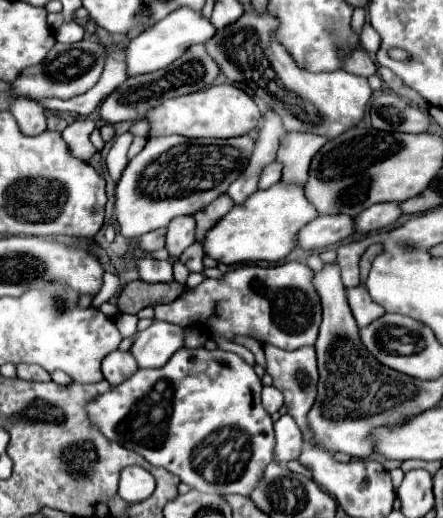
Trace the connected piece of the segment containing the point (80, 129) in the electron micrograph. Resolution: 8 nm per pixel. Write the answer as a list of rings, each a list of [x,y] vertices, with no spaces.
[[[74,120],[72,124],[66,126],[66,130],[62,132],[62,138],[66,140],[70,152],[80,158],[80,160],[88,160],[96,148],[90,142],[90,132],[96,128],[96,124],[92,120]]]

